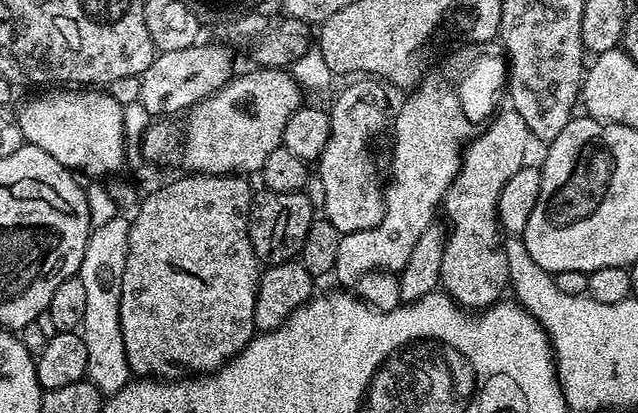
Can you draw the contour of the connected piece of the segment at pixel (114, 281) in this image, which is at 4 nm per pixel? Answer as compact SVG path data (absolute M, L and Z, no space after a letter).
M118 215L109 221L101 221L88 234L86 255L82 255L79 276L86 290L86 315L78 330L82 343L86 343L87 380L98 387L102 395L122 391L130 380L126 359L126 343L122 343L120 304L122 303L122 271L126 271L126 251L130 239L130 221Z

